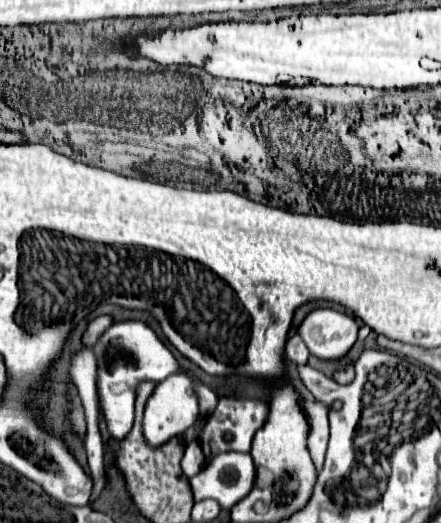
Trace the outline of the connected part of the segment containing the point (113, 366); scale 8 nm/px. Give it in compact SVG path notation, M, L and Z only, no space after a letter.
M128 319L128 321L118 321L114 325L110 325L102 337L98 339L98 343L92 347L96 361L98 361L98 397L100 397L100 405L104 411L104 419L106 419L106 429L110 435L110 443L120 443L126 439L126 435L130 433L130 429L134 427L134 403L136 403L136 387L142 381L162 381L174 373L188 373L188 377L194 383L196 395L198 395L198 403L200 403L200 413L210 415L216 409L218 403L218 395L206 387L194 373L184 371L180 367L180 363L176 361L176 357L172 355L172 351L162 343L162 339L154 333L154 329L150 325L146 325L144 321L136 321L136 319Z

